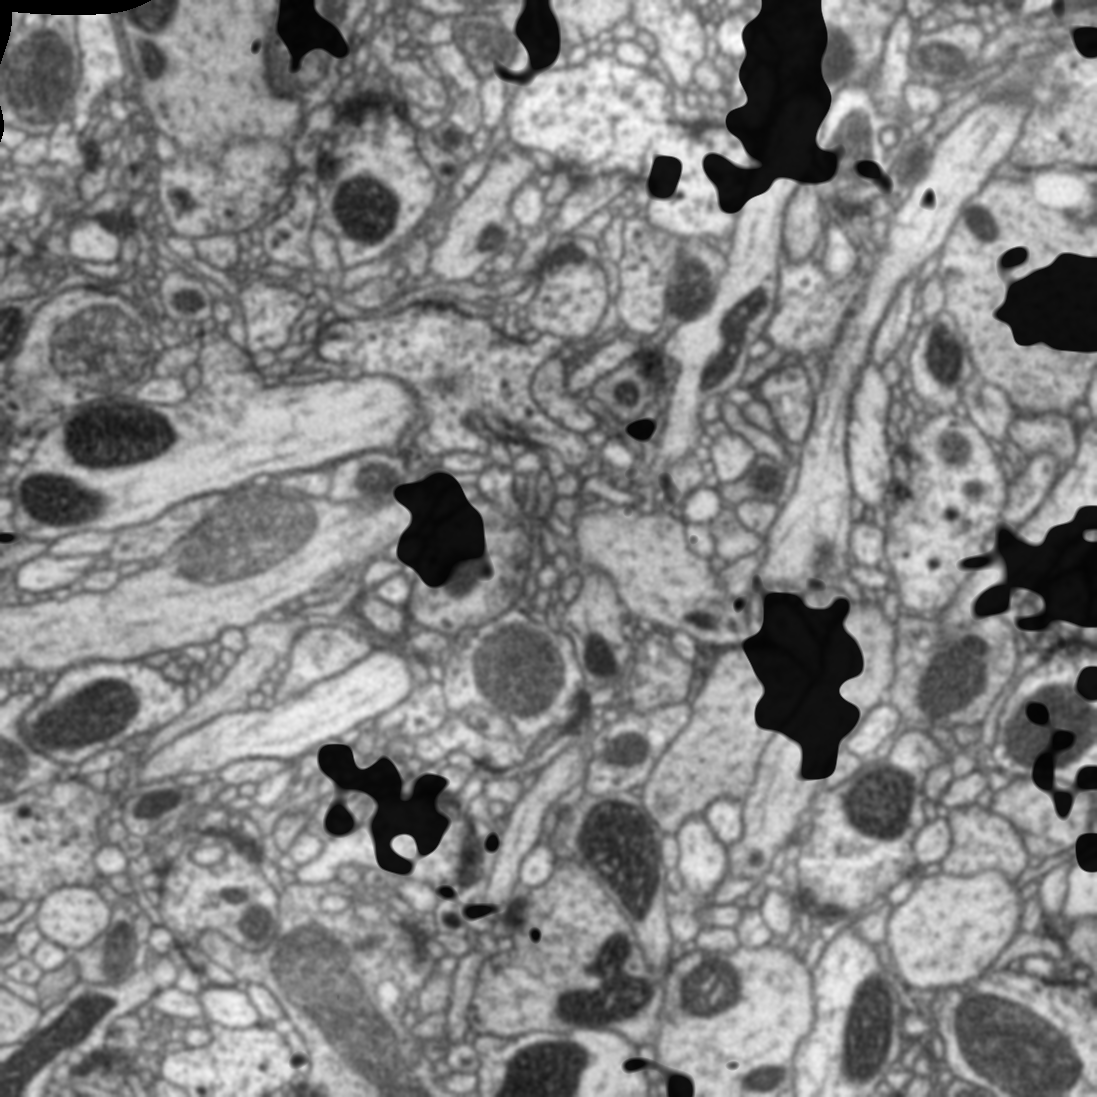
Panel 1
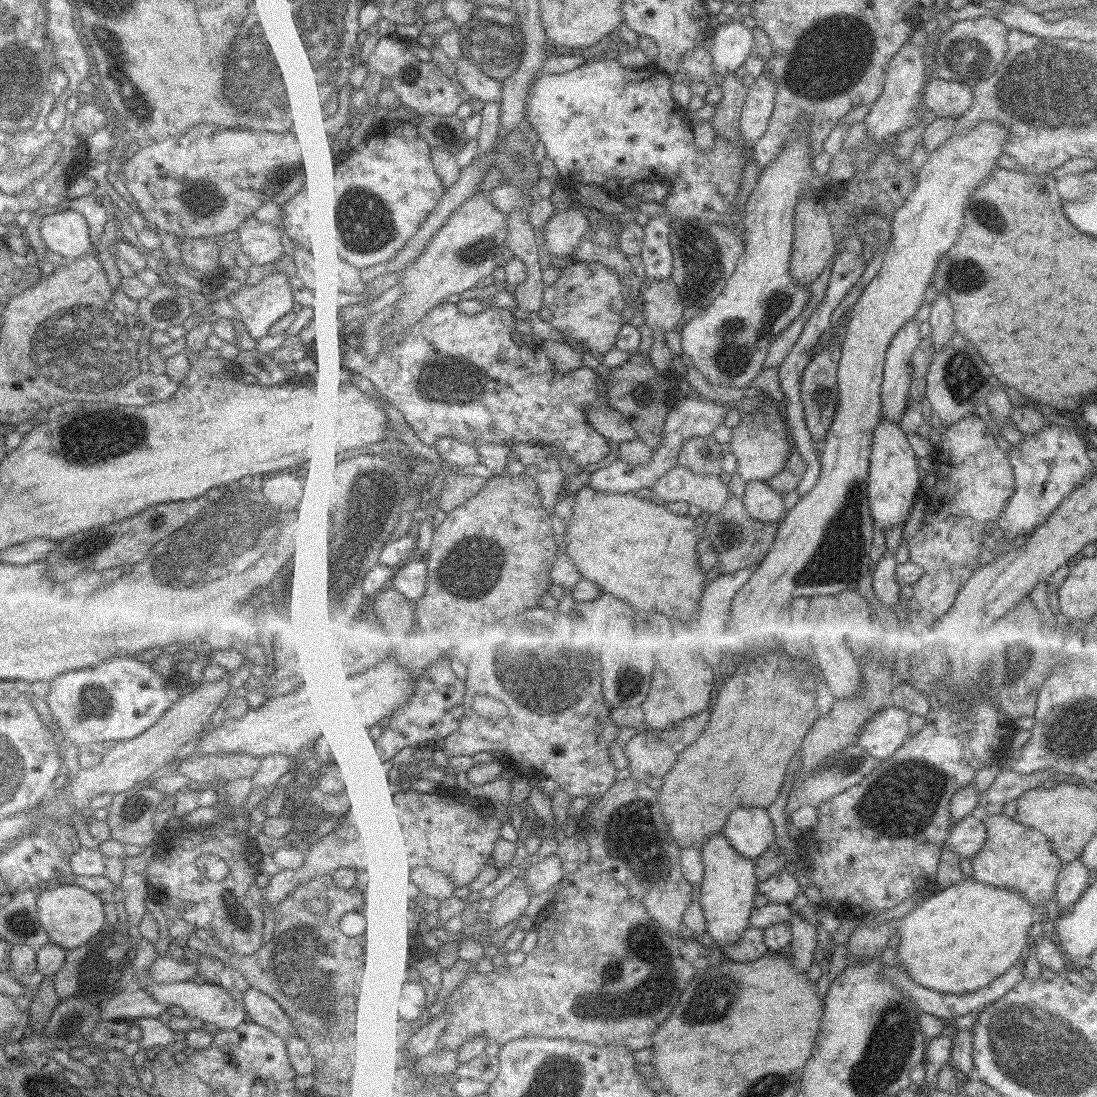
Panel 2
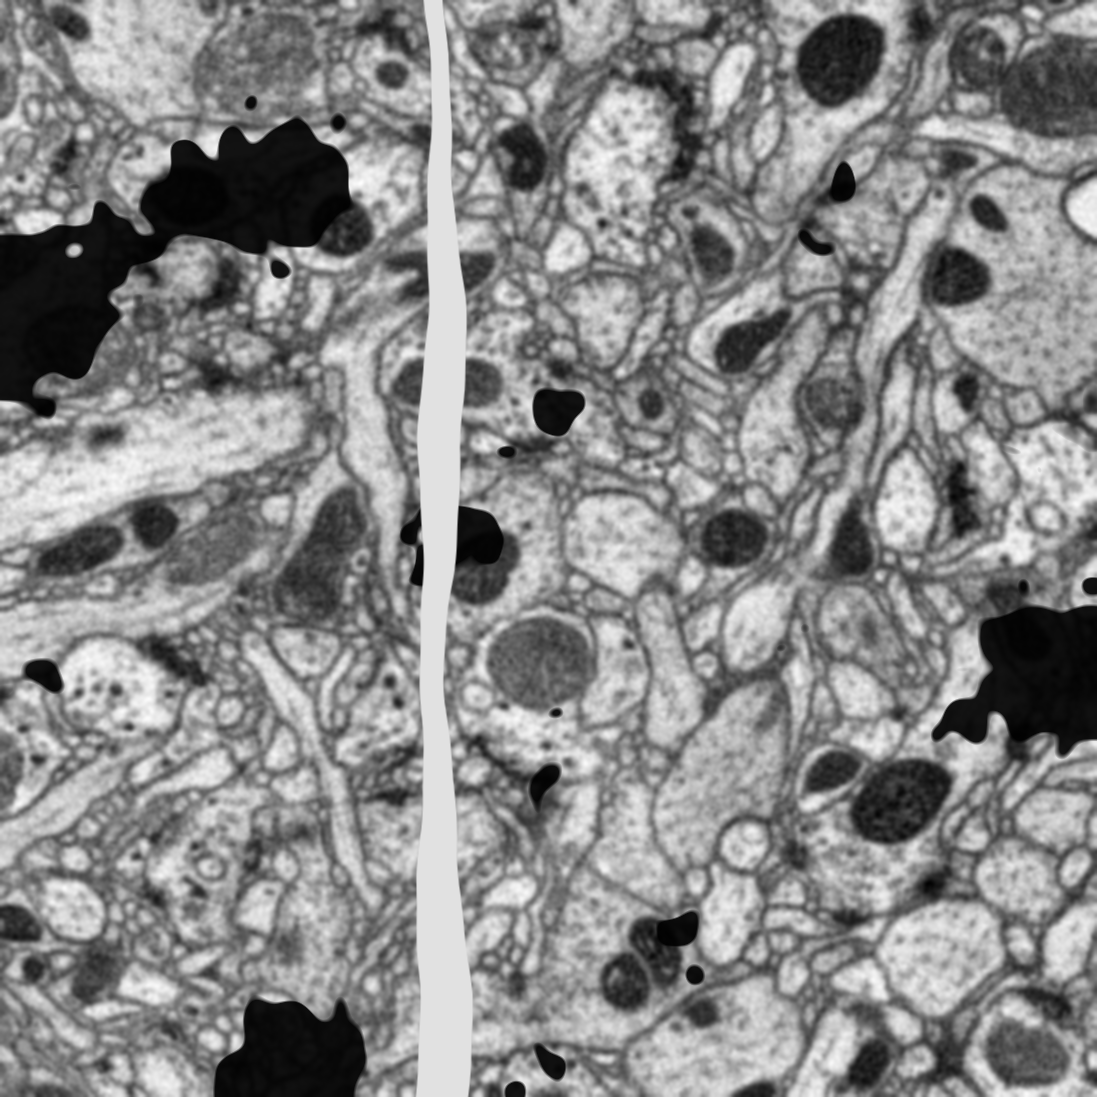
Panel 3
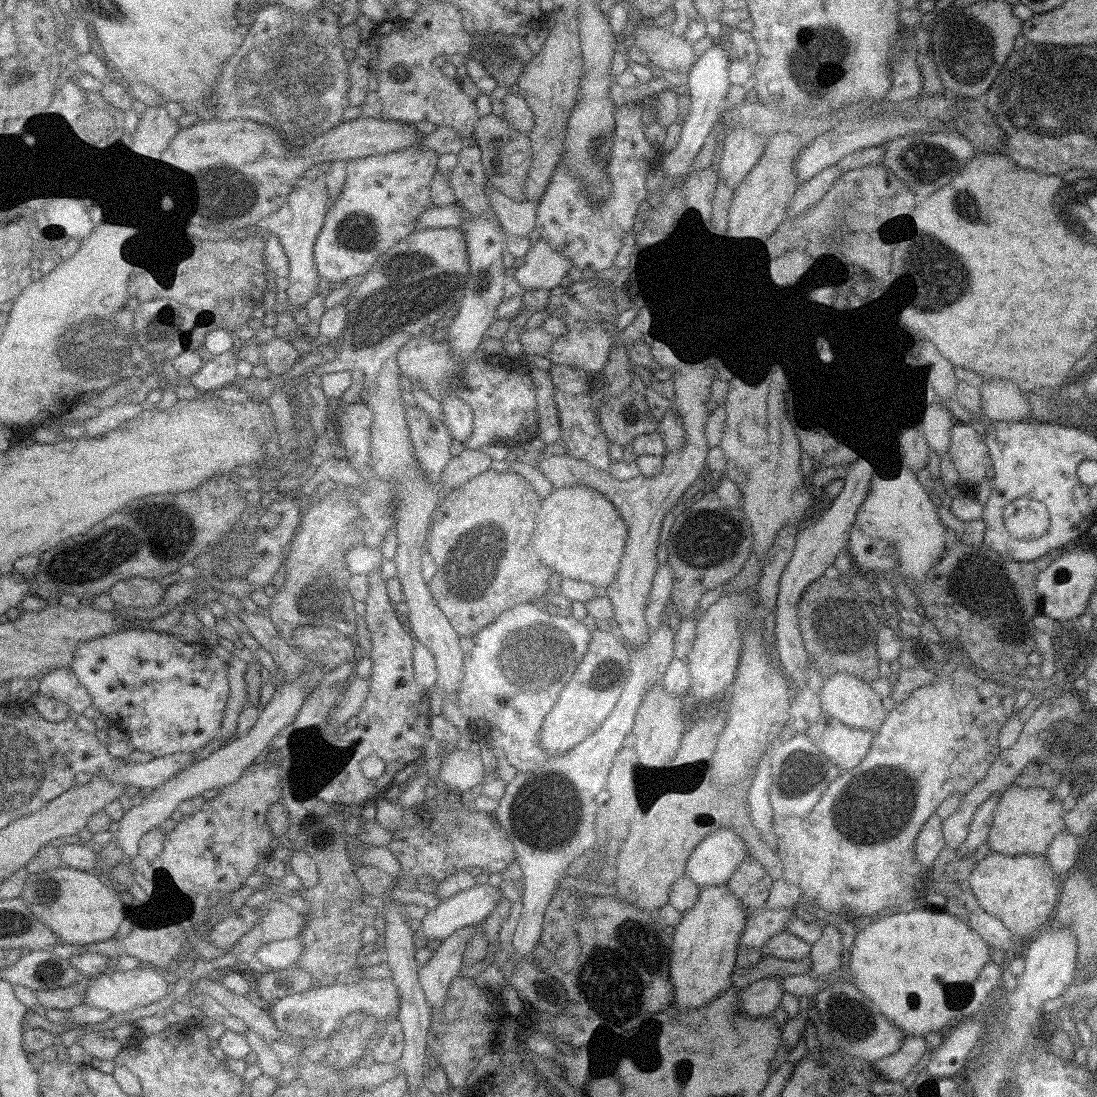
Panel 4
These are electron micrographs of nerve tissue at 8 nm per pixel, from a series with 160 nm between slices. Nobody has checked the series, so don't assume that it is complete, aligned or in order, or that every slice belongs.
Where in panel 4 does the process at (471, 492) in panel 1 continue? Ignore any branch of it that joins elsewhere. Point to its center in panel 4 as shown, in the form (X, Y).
(469, 464)

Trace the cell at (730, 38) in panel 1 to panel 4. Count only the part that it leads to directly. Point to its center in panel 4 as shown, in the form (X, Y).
(708, 79)

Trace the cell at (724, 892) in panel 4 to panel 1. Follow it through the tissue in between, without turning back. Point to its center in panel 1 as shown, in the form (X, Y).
(702, 859)

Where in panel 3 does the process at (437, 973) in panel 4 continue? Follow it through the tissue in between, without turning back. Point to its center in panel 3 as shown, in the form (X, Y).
(492, 927)

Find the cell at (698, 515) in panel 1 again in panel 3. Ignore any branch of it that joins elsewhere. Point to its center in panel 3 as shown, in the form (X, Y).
(692, 491)

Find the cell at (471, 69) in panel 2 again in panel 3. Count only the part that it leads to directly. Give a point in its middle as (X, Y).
(513, 102)

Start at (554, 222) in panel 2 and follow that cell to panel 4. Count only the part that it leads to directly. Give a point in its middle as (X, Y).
(544, 266)

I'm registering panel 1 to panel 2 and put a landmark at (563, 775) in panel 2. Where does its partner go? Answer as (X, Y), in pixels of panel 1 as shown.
(541, 776)

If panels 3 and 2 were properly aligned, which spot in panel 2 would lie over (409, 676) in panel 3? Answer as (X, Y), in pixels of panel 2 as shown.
(444, 674)

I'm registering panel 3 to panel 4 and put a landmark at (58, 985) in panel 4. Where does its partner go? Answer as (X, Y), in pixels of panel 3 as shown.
(52, 985)

